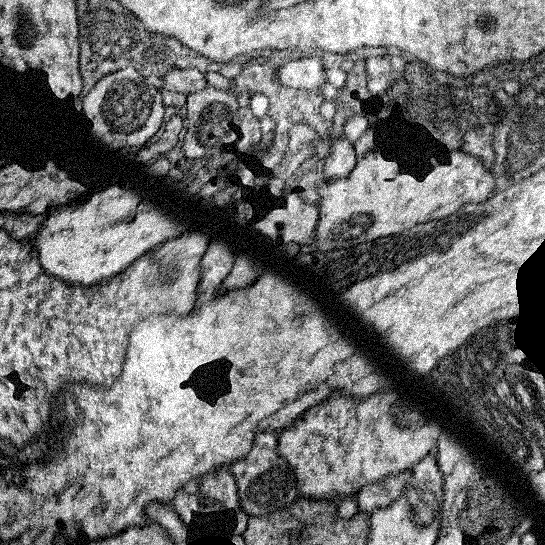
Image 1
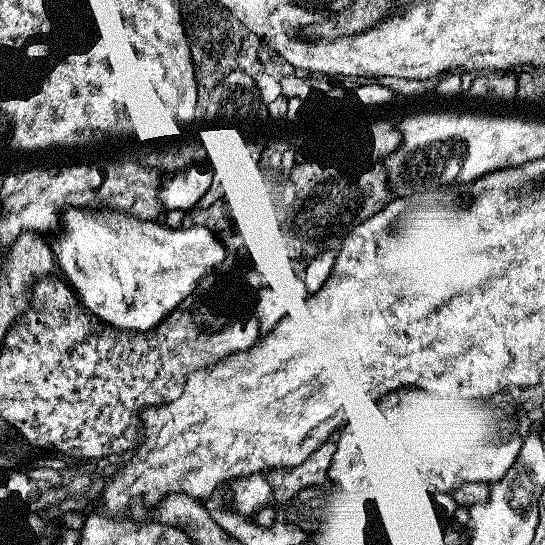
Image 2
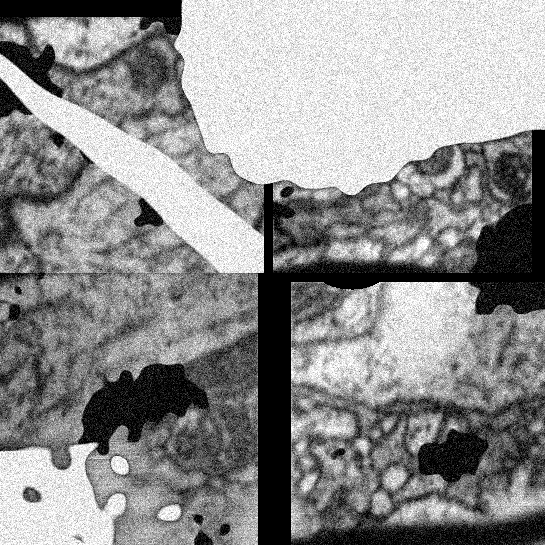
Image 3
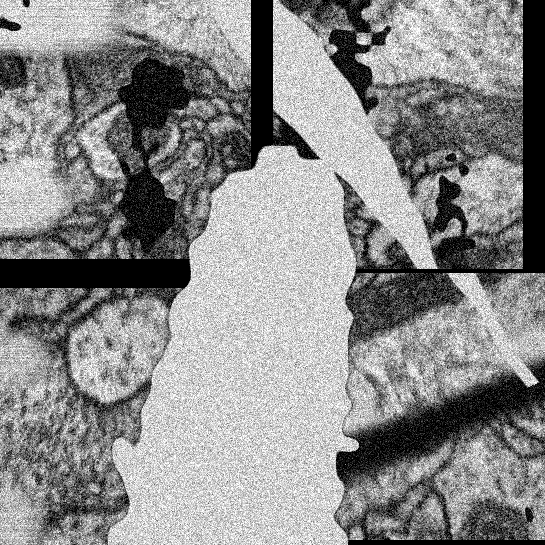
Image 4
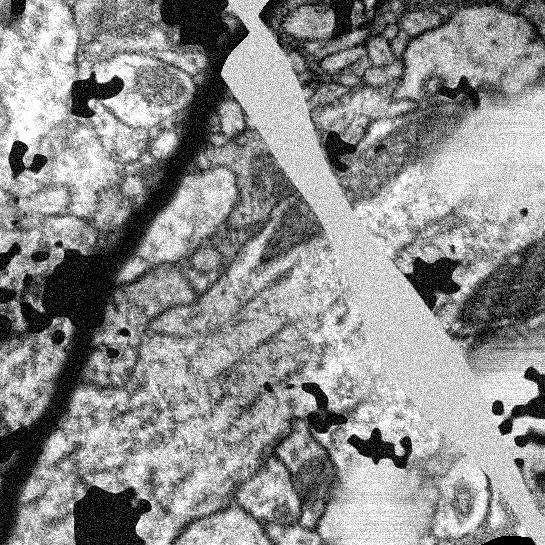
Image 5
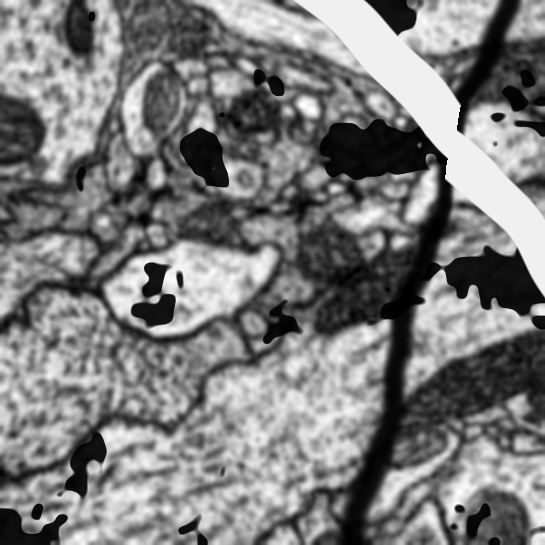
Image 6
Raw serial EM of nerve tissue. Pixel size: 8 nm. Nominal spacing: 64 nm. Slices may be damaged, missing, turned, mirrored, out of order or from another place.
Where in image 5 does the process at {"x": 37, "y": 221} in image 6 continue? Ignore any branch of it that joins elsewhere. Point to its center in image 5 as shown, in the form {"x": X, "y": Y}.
{"x": 55, "y": 202}

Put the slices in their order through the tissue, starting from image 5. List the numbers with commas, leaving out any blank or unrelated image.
5, 6, 4, 1, 3, 2

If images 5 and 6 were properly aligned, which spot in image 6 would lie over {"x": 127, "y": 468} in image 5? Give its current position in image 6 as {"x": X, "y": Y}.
{"x": 151, "y": 506}

